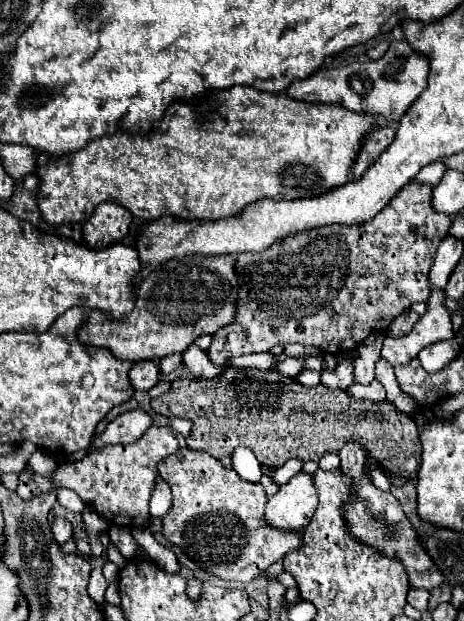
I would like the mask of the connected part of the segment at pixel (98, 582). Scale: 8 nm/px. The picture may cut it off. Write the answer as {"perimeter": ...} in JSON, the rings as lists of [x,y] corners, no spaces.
{"perimeter":[[[95,567],[91,571],[91,581],[89,581],[89,595],[91,595],[91,599],[95,599],[95,601],[99,601],[103,605],[105,603],[105,597],[103,597],[105,589],[107,589],[107,581],[105,581],[105,577],[101,573],[101,567]]]}

